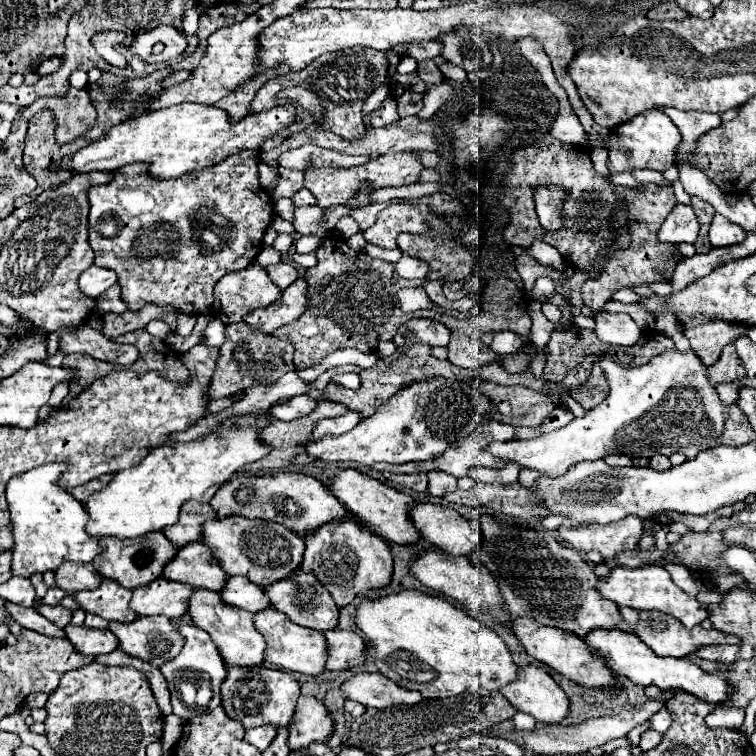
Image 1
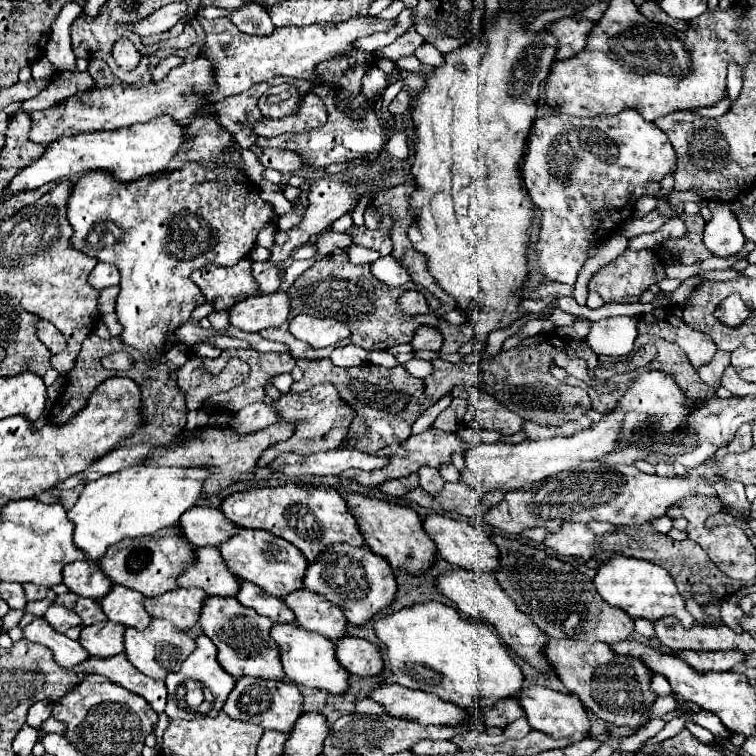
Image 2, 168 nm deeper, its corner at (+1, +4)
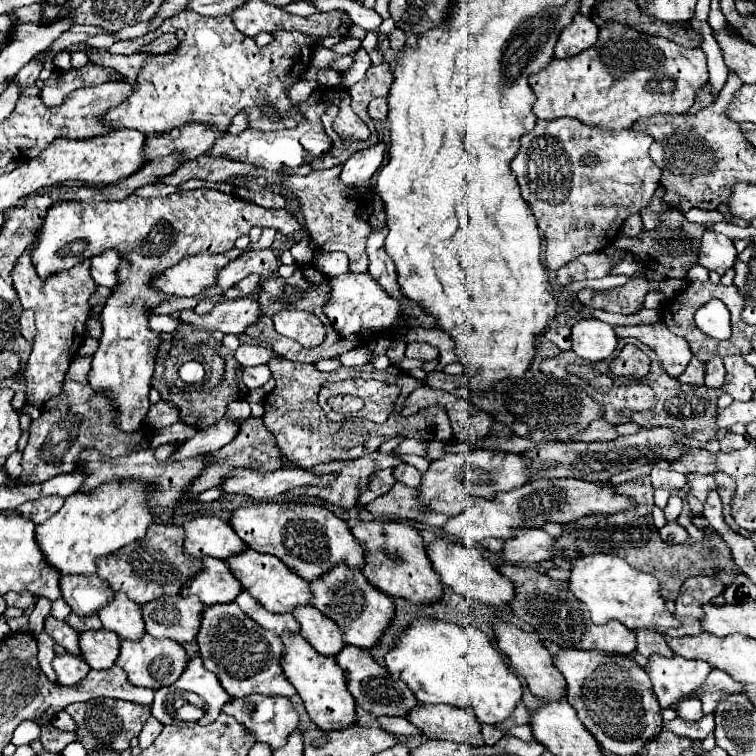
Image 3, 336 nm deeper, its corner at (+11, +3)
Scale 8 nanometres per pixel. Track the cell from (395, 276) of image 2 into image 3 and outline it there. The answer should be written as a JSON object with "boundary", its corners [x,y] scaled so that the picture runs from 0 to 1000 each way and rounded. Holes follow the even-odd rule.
{"boundary":[[[488,360],[448,362],[435,370],[435,378],[438,378],[438,386],[435,386],[435,397],[427,405],[427,413],[451,447],[475,442],[478,437],[512,437],[528,421],[525,397],[515,394],[504,384],[504,378],[499,378],[499,373],[493,373],[493,368],[488,368]]]}

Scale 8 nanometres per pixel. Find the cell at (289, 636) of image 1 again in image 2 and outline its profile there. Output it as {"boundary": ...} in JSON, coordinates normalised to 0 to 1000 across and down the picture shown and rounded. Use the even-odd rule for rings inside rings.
{"boundary":[[[364,824],[358,832],[358,845],[366,851],[369,864],[372,864],[372,877],[377,893],[403,909],[419,909],[435,917],[456,917],[459,914],[459,898],[462,890],[443,874],[443,851],[435,848],[433,843],[406,835],[396,829],[393,824]]]}

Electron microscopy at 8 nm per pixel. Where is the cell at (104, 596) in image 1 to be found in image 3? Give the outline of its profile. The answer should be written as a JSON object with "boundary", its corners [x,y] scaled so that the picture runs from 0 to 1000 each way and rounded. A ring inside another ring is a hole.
{"boundary":[[[155,783],[155,791],[144,802],[139,802],[139,807],[134,807],[131,817],[136,823],[136,831],[149,833],[152,839],[157,839],[157,844],[184,849],[192,839],[187,802],[173,796],[168,786]]]}

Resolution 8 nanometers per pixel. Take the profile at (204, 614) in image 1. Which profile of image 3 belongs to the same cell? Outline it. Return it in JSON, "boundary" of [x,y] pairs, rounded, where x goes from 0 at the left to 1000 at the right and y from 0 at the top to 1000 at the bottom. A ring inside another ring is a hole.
{"boundary":[[[306,796],[303,802],[276,802],[271,804],[271,817],[261,839],[261,852],[266,857],[266,873],[274,886],[284,889],[292,907],[308,923],[324,923],[329,918],[351,921],[377,921],[388,923],[390,910],[374,892],[372,884],[372,844],[369,839],[340,828],[319,804]]]}

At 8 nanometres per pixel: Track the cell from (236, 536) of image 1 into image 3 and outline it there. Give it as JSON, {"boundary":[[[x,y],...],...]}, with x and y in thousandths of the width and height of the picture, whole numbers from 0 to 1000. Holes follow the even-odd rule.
{"boundary":[[[327,725],[324,733],[319,733],[319,738],[308,738],[308,743],[303,743],[303,751],[335,791],[340,791],[364,812],[380,812],[388,810],[393,802],[411,799],[414,786],[409,780],[409,770],[388,759],[369,738],[361,738],[358,733],[340,733],[337,728]]]}

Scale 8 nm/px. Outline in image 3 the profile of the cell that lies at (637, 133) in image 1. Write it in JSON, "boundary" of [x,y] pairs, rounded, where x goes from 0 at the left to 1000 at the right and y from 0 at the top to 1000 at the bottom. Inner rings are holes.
{"boundary":[[[710,159],[708,169],[689,183],[689,196],[676,214],[684,230],[692,265],[702,272],[710,299],[721,315],[721,347],[729,360],[737,360],[750,347],[769,336],[784,336],[800,331],[819,310],[832,283],[853,275],[872,246],[874,225],[858,209],[858,193],[864,183],[840,172],[795,172],[774,167],[771,161],[742,159]]]}

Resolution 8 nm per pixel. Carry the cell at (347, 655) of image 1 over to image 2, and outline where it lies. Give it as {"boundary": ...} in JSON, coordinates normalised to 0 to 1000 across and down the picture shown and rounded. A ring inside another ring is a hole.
{"boundary":[[[451,843],[443,848],[446,874],[454,885],[475,896],[501,893],[507,885],[501,856],[478,845],[478,843]]]}

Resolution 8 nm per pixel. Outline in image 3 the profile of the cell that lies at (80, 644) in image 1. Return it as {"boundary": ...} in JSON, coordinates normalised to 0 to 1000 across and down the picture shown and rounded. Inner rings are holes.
{"boundary":[[[126,833],[104,841],[107,868],[123,886],[139,886],[152,878],[157,868],[157,841],[147,833]]]}

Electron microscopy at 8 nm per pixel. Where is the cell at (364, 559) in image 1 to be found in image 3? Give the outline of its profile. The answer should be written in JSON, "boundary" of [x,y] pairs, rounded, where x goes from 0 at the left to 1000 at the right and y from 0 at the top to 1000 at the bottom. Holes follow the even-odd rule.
{"boundary":[[[443,749],[438,759],[430,759],[427,765],[411,772],[411,783],[414,783],[411,799],[454,833],[456,852],[480,860],[493,860],[504,852],[504,841],[517,828],[522,815],[522,799],[517,796],[517,791],[504,786],[493,772],[488,772],[488,767],[478,759],[478,754]]]}

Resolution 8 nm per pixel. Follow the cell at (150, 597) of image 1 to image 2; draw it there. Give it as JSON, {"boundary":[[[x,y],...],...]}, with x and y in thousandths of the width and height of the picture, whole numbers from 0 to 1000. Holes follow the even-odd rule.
{"boundary":[[[234,776],[208,790],[192,790],[189,803],[200,816],[221,819],[231,829],[247,835],[263,819],[269,790],[274,790],[274,784],[269,784],[269,779],[263,776],[253,776],[253,779]]]}

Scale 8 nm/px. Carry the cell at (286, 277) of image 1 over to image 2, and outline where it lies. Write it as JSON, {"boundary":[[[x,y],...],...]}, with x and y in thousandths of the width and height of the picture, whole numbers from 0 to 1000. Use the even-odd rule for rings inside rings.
{"boundary":[[[358,345],[335,348],[335,361],[337,361],[337,369],[343,372],[343,380],[348,388],[369,385],[369,380],[374,374],[374,364],[364,348],[358,348]]]}

